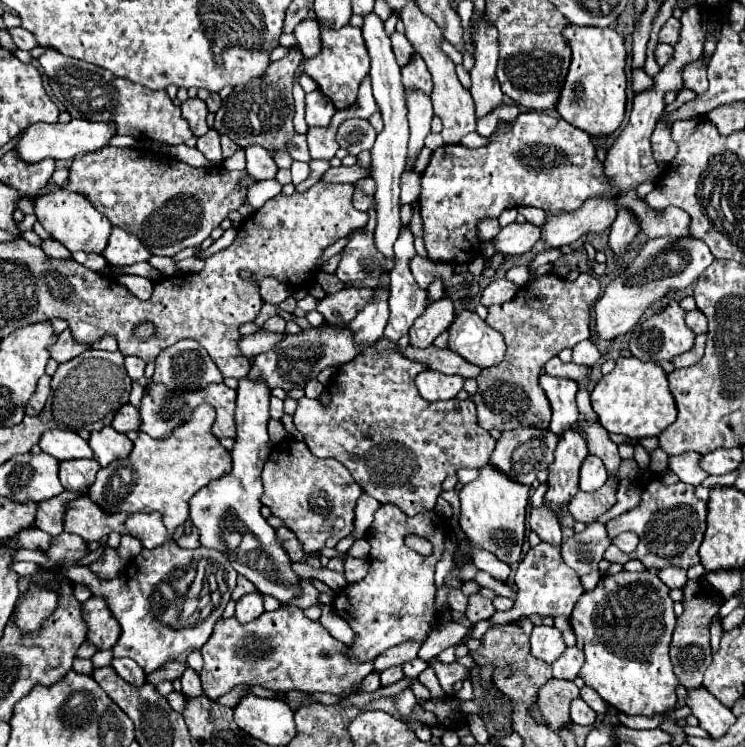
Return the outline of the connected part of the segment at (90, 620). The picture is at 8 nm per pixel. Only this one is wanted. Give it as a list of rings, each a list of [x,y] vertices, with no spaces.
[[[91,597],[83,603],[83,619],[87,621],[87,639],[97,649],[111,649],[115,641],[119,639],[119,623],[115,617],[111,617],[111,611],[107,609],[107,603],[103,597]]]

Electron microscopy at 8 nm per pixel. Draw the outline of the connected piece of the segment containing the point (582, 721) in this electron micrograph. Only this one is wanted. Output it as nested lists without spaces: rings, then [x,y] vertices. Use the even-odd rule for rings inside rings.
[[[579,697],[571,703],[571,721],[577,725],[593,725],[595,723],[595,713],[591,707],[585,705],[585,701]]]

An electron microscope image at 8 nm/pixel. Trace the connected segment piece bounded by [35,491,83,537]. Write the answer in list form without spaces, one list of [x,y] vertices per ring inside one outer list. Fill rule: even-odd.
[[[63,491],[63,493],[59,493],[59,497],[53,497],[51,501],[39,503],[35,527],[49,533],[51,537],[59,535],[63,531],[63,505],[67,505],[67,501],[73,501],[75,497],[81,497],[81,495],[83,493]]]

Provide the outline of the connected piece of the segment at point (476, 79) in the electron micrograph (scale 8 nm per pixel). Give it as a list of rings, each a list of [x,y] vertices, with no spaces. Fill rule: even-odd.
[[[485,13],[475,23],[473,45],[475,45],[475,65],[471,69],[471,95],[475,101],[477,119],[485,117],[489,111],[501,105],[501,89],[495,77],[497,61],[499,61],[499,33],[487,21]]]

